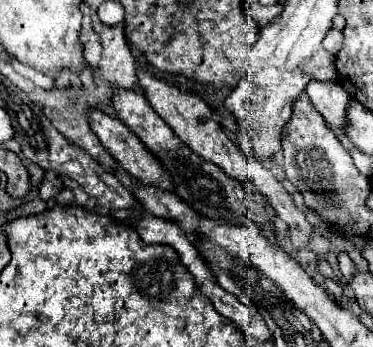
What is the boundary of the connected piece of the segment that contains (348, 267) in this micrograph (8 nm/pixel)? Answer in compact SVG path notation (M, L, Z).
M341 253L341 255L339 255L339 269L341 269L341 277L343 277L343 283L345 283L345 285L349 285L351 279L357 275L357 267L355 267L355 263L349 259L347 253Z

